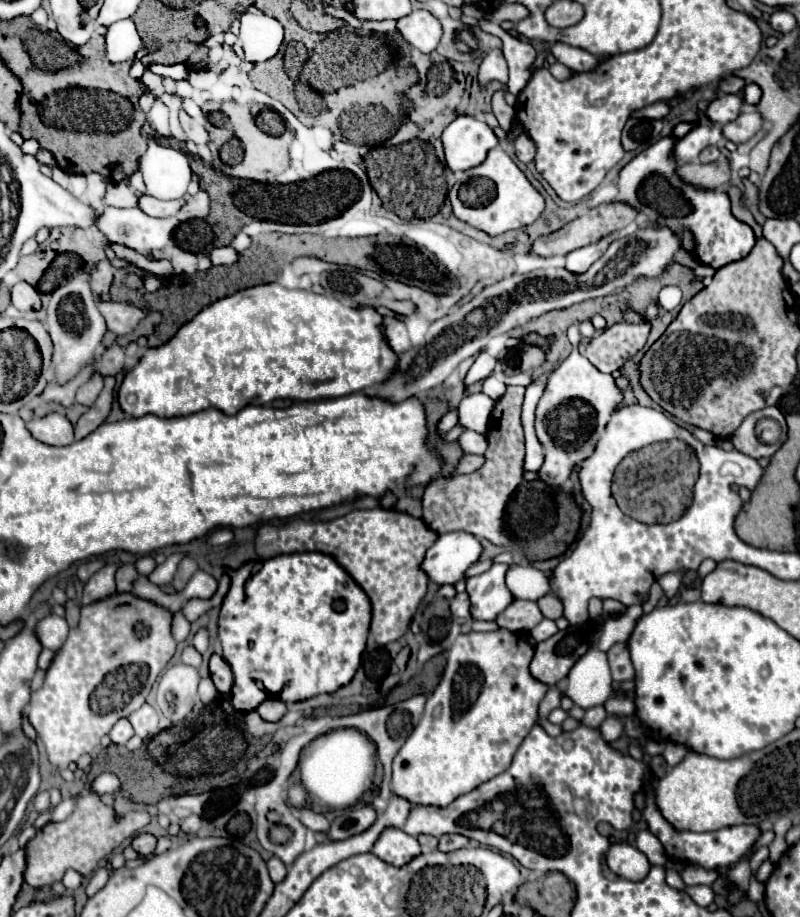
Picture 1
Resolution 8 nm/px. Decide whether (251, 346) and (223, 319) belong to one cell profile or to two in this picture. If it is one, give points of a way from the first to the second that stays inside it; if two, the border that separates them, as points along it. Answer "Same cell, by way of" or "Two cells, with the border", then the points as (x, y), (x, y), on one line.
Same cell, by way of (245, 326)

